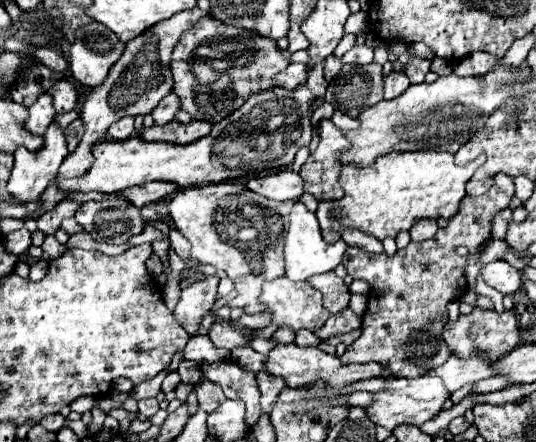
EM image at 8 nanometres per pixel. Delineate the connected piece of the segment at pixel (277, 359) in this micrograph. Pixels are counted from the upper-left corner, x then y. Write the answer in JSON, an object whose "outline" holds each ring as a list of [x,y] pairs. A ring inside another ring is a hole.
{"outline":[[[277,344],[275,348],[269,350],[267,354],[267,362],[263,364],[263,370],[267,370],[269,374],[283,378],[287,382],[287,386],[297,388],[315,380],[325,380],[333,390],[343,388],[345,384],[357,382],[357,380],[365,380],[365,378],[385,378],[389,372],[379,368],[379,364],[369,362],[369,364],[343,364],[337,356],[331,356],[319,348],[313,346],[299,346],[299,344]]]}

